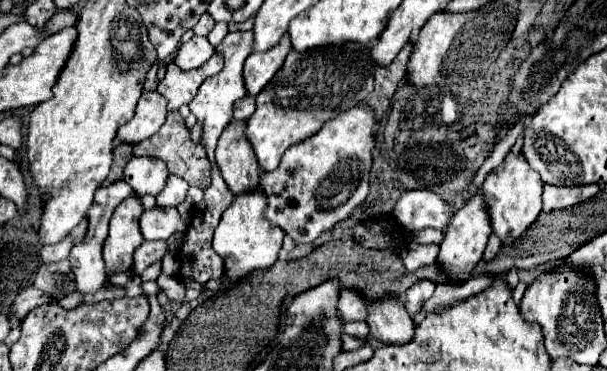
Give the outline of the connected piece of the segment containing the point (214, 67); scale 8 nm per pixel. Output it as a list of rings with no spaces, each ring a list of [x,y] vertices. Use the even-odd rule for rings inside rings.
[[[217,53],[207,63],[203,63],[203,67],[197,67],[197,71],[181,71],[177,63],[169,61],[167,73],[159,81],[157,93],[161,93],[169,101],[167,103],[169,111],[177,111],[181,105],[189,105],[197,97],[197,91],[205,81],[205,77],[219,73],[221,67],[223,61],[221,55]]]

